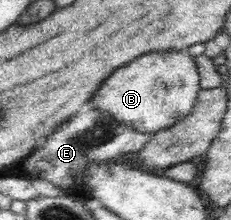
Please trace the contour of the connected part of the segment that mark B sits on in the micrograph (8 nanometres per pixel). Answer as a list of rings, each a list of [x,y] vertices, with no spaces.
[[[153,52],[115,70],[90,101],[115,123],[156,133],[189,116],[201,90],[197,62],[188,52]]]

